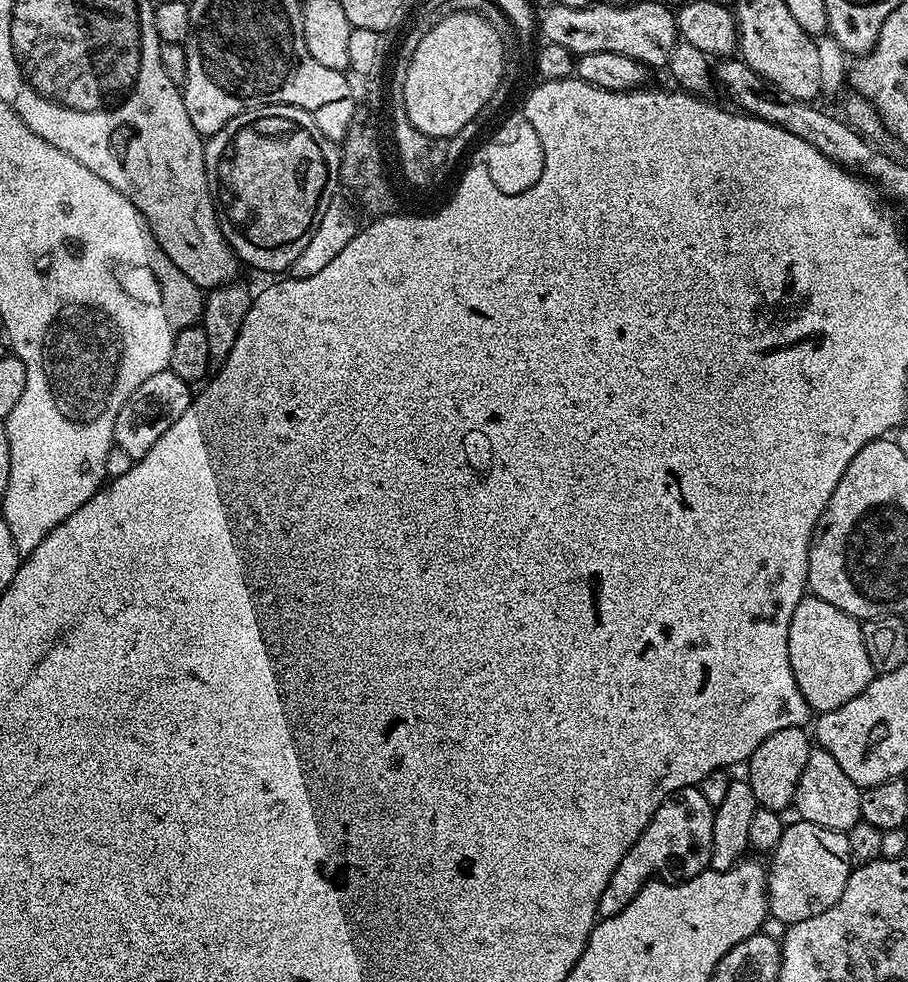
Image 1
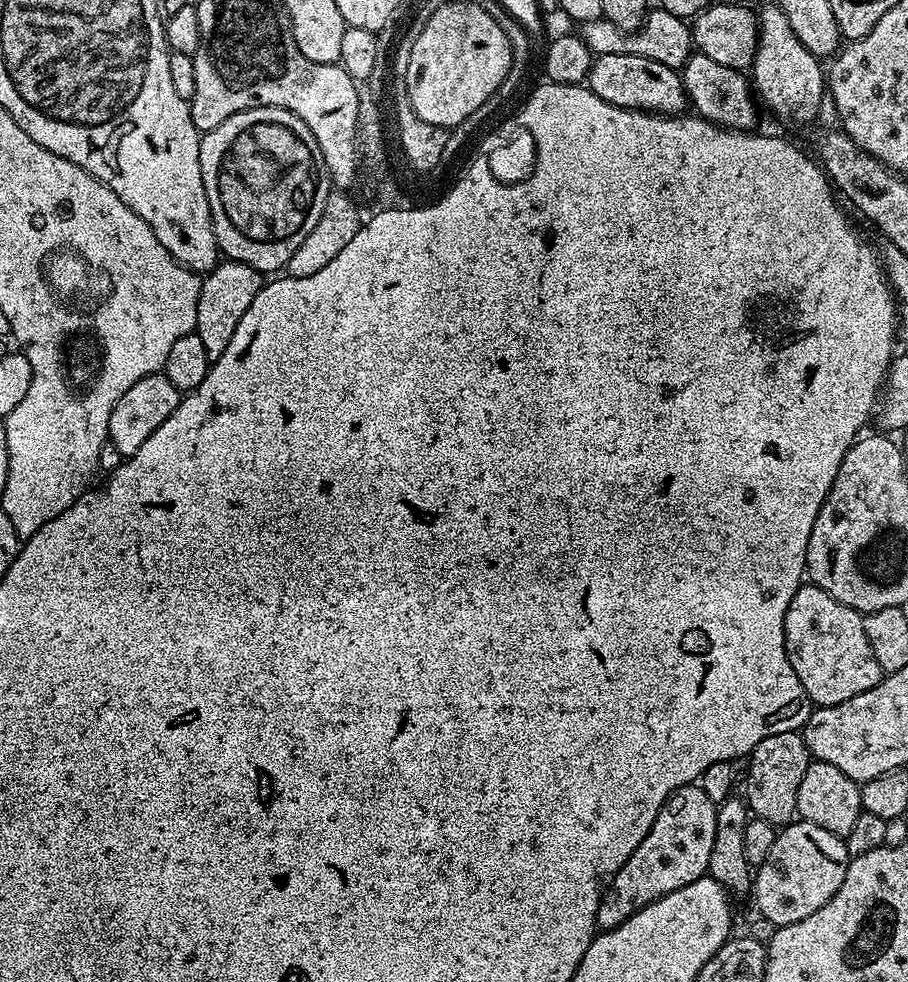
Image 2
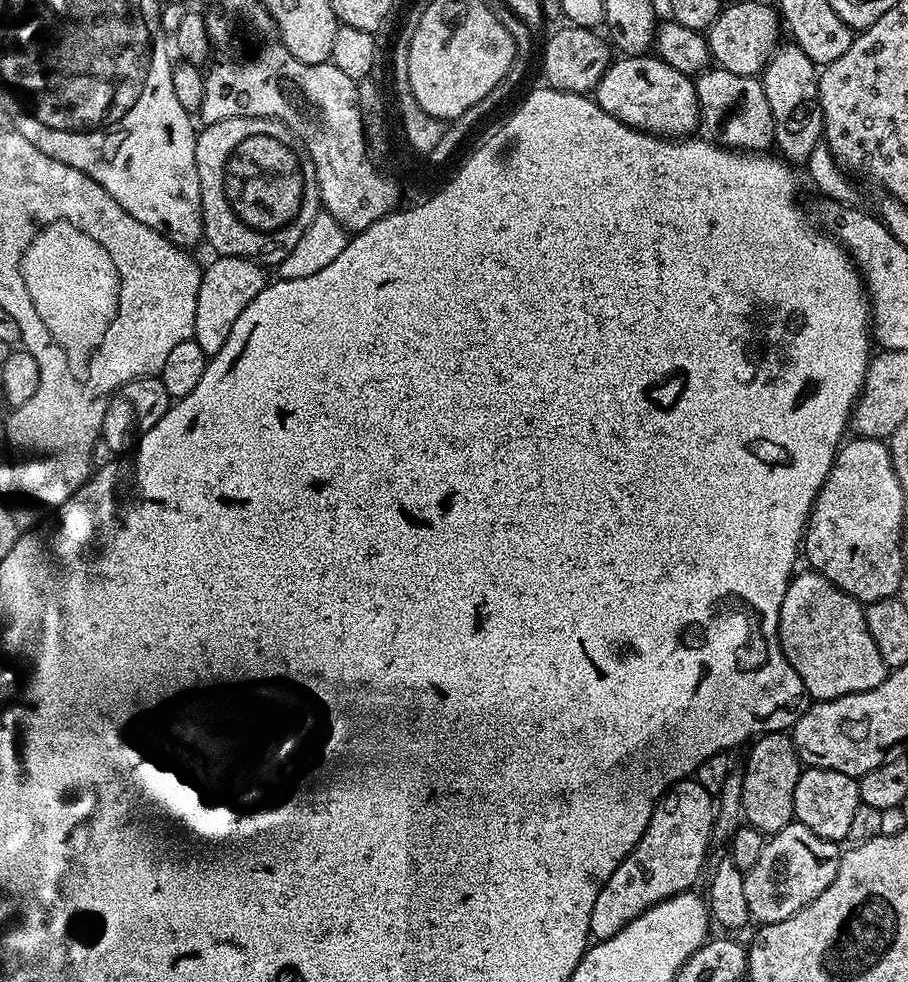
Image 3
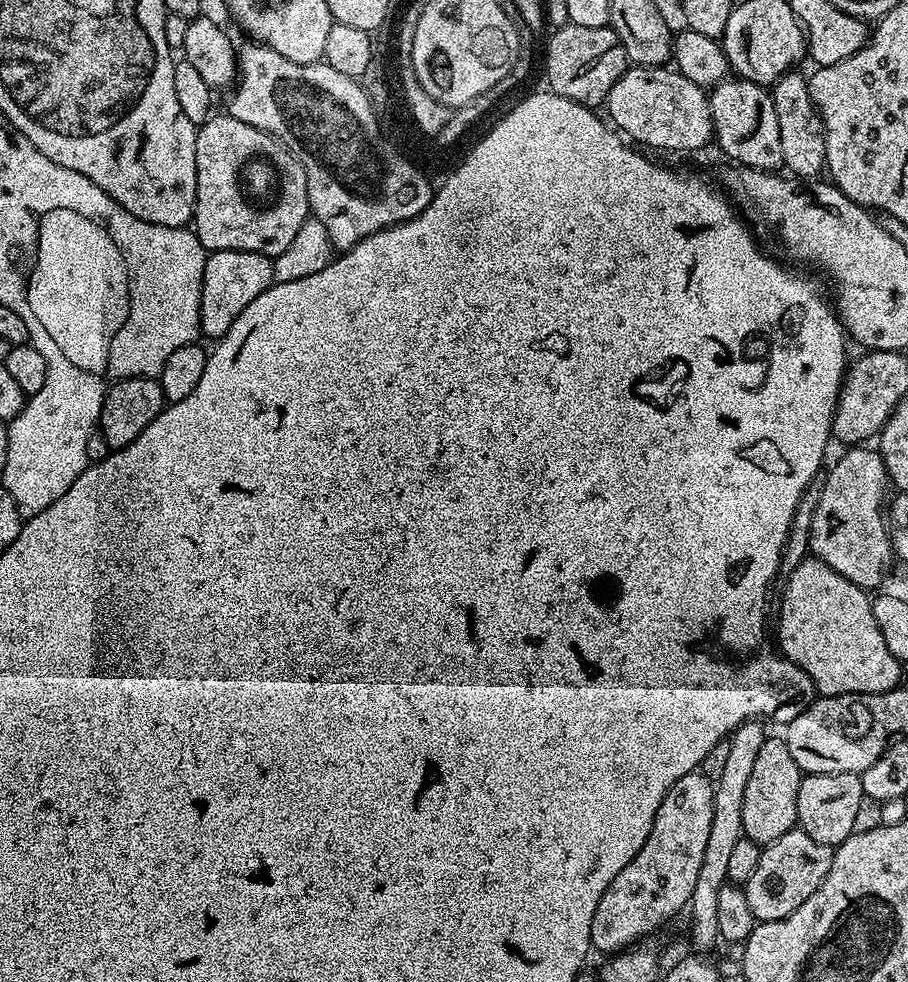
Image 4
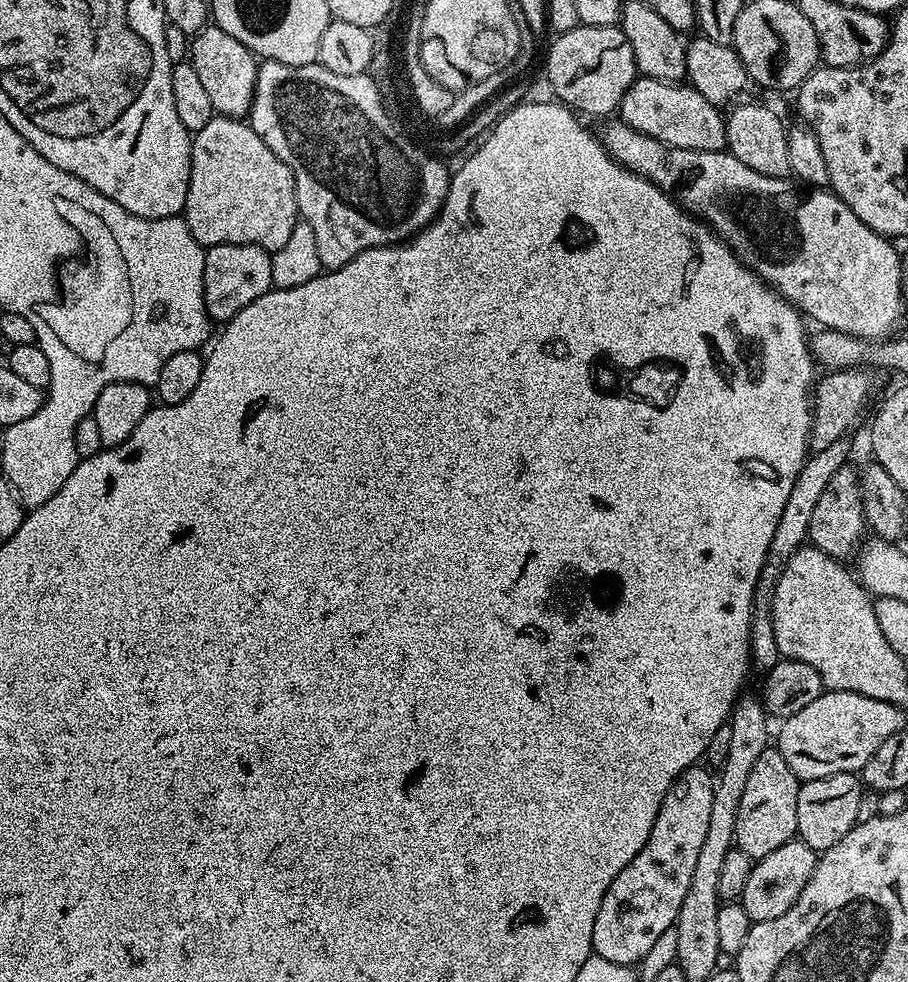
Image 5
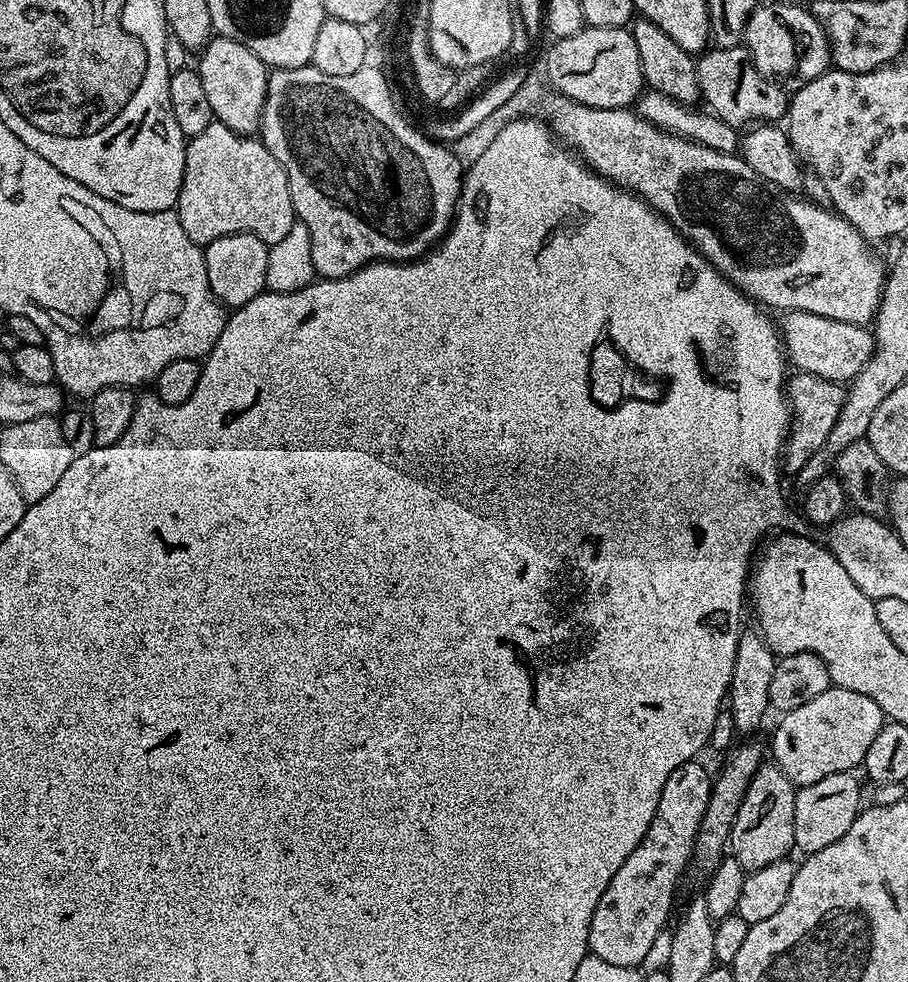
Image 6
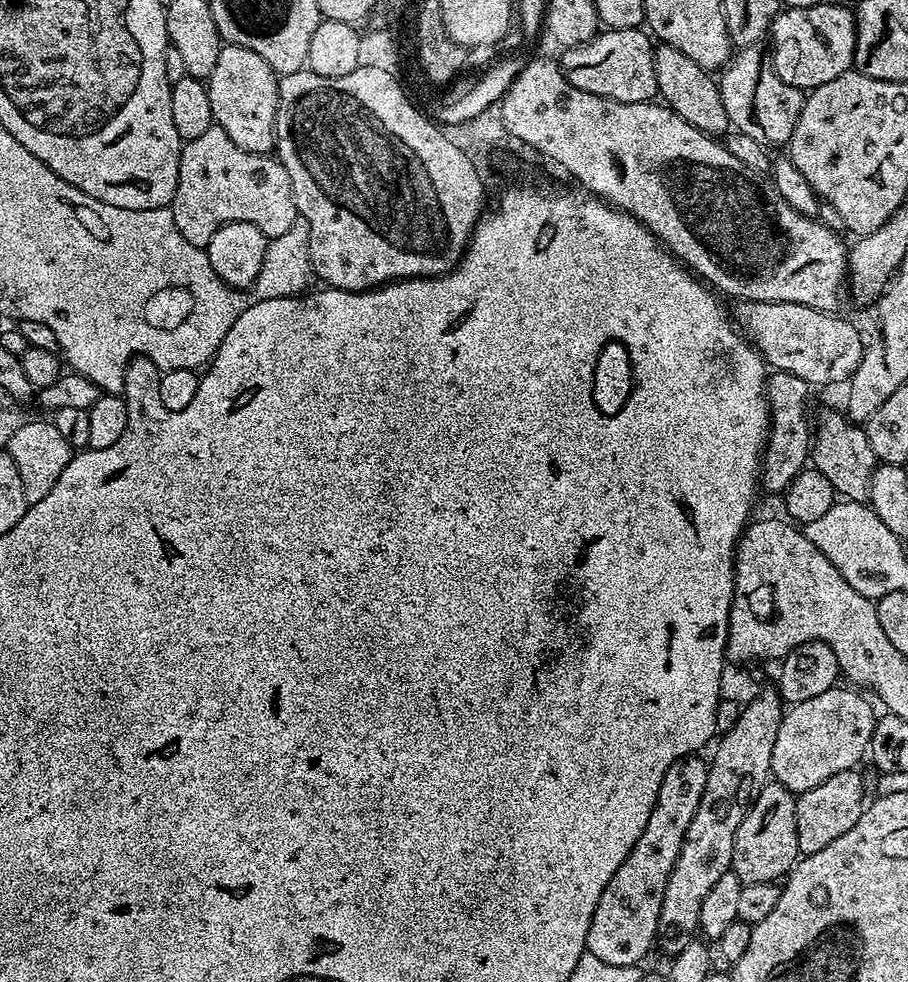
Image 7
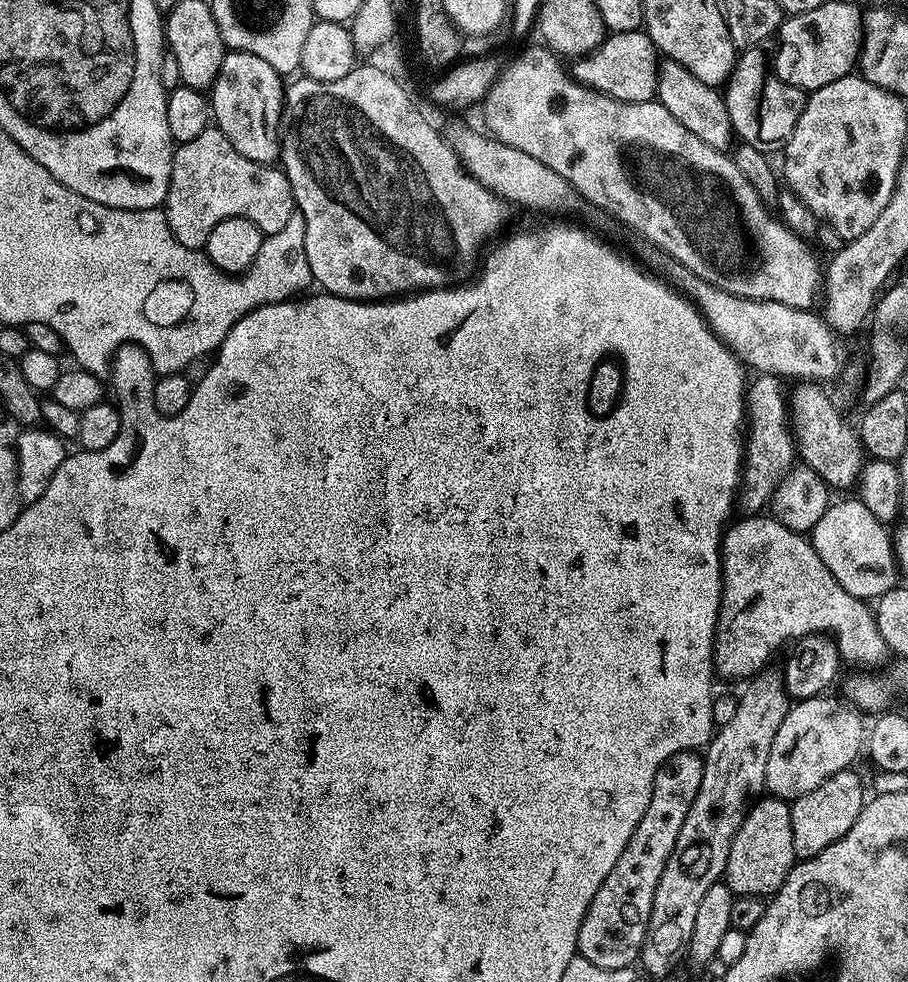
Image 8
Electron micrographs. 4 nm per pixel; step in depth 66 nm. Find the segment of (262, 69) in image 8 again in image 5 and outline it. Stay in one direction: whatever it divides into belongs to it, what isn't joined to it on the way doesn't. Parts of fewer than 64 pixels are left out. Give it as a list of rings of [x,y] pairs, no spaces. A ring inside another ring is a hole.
[[[215,22],[209,23],[191,37],[190,63],[210,97],[213,113],[233,118],[244,118],[251,113],[258,60],[251,50],[238,42],[238,38],[230,38],[230,34],[226,34],[226,30],[219,28]]]

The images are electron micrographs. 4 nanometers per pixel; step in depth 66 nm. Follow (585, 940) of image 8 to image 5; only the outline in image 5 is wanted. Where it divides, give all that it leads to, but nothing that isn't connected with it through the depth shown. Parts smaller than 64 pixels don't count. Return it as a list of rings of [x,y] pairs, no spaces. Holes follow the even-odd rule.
[[[693,766],[679,776],[666,790],[666,798],[662,798],[662,806],[658,810],[658,818],[654,818],[654,826],[650,830],[650,838],[646,838],[646,846],[634,854],[634,858],[610,882],[606,894],[602,898],[602,906],[598,906],[598,914],[594,918],[592,931],[593,953],[606,962],[618,962],[636,966],[636,963],[663,938],[669,935],[670,929],[678,918],[678,910],[682,910],[682,898],[686,898],[686,890],[690,890],[690,878],[694,875],[694,865],[698,862],[698,854],[702,851],[702,842],[706,839],[706,830],[710,826],[710,806],[714,806],[714,776],[707,772],[707,767]]]

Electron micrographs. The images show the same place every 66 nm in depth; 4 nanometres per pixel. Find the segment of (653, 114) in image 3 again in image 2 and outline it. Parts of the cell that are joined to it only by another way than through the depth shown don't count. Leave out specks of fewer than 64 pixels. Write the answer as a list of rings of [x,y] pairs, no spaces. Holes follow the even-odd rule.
[[[625,52],[596,56],[588,71],[586,86],[598,94],[598,98],[619,108],[635,108],[637,112],[675,116],[683,113],[690,104],[677,69],[662,66],[662,62],[654,62],[654,58],[642,58]]]

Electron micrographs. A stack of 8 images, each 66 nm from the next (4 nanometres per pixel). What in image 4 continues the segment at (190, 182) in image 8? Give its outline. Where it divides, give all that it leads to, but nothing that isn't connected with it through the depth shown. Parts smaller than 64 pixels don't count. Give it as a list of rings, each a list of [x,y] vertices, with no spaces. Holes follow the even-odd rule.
[[[227,114],[213,115],[196,134],[196,205],[191,227],[208,252],[246,250],[273,258],[294,242],[294,234],[309,219],[306,172],[280,140]]]

